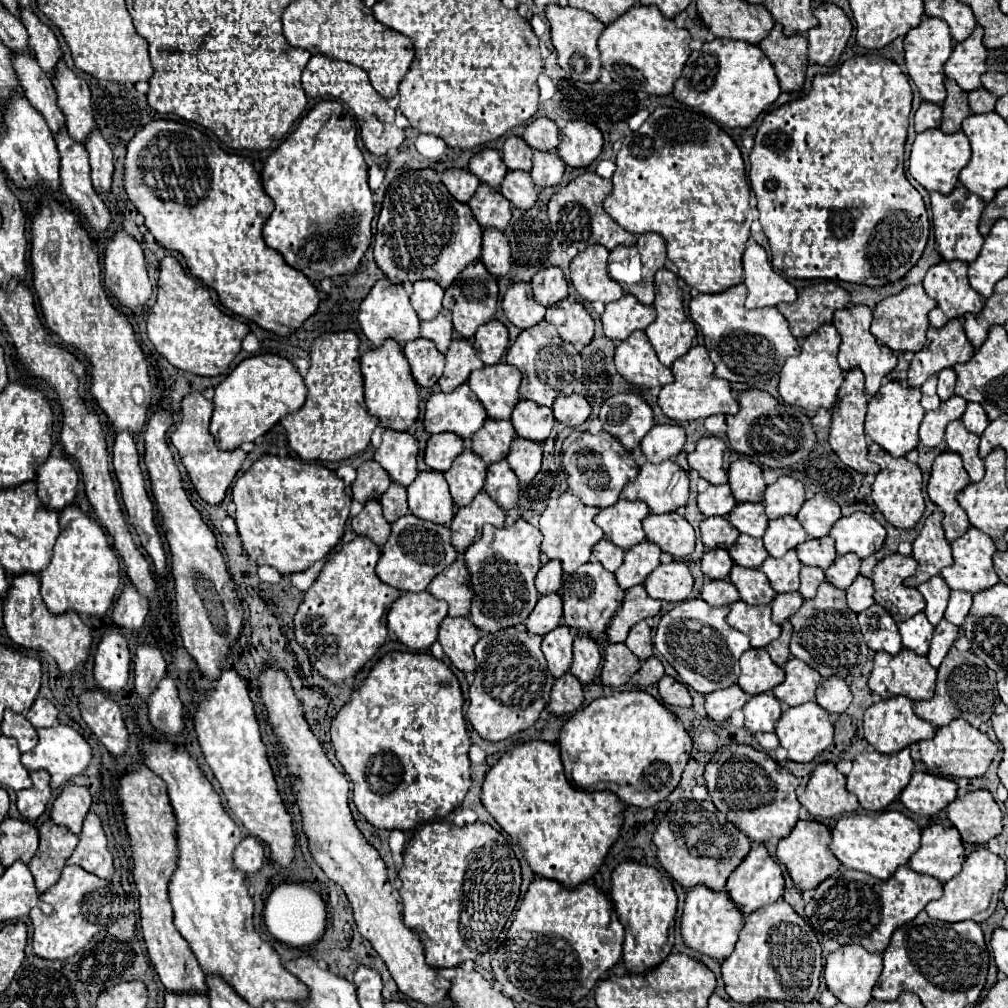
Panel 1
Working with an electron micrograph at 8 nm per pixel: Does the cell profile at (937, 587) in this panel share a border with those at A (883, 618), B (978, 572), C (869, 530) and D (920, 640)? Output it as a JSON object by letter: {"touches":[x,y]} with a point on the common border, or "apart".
{"A":"apart","B":{"touches":[945,583]},"C":"apart","D":{"touches":[928,619]}}

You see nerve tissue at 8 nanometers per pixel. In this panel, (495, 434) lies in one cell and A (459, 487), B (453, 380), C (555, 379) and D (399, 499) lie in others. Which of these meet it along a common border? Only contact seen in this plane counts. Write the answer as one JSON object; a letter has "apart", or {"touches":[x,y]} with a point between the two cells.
{"A":{"touches":[479,457]},"B":"apart","C":"apart","D":"apart"}

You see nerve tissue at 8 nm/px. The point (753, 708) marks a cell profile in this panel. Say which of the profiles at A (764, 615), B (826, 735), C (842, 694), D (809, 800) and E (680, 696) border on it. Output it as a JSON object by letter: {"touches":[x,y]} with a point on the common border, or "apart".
{"A":"apart","B":{"touches":[776,722]},"C":"apart","D":"apart","E":"apart"}

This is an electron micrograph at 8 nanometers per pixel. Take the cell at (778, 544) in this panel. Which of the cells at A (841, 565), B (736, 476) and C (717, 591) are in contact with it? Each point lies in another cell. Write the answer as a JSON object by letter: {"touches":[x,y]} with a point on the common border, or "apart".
{"A":"apart","B":"apart","C":"apart"}

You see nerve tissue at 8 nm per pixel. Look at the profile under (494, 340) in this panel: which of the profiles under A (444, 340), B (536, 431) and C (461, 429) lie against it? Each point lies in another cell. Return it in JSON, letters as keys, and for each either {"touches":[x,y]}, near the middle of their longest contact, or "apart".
{"A":"apart","B":"apart","C":"apart"}

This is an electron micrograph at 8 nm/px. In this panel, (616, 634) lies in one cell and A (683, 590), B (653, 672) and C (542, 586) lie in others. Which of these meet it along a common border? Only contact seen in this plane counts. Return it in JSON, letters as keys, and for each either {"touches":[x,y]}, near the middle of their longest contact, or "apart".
{"A":{"touches":[650,595]},"B":"apart","C":"apart"}

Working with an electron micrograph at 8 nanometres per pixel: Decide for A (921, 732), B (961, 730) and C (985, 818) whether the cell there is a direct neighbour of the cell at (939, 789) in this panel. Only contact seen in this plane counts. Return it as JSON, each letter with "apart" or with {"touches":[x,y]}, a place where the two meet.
{"A":"apart","B":{"touches":[936,774]},"C":{"touches":[949,803]}}

